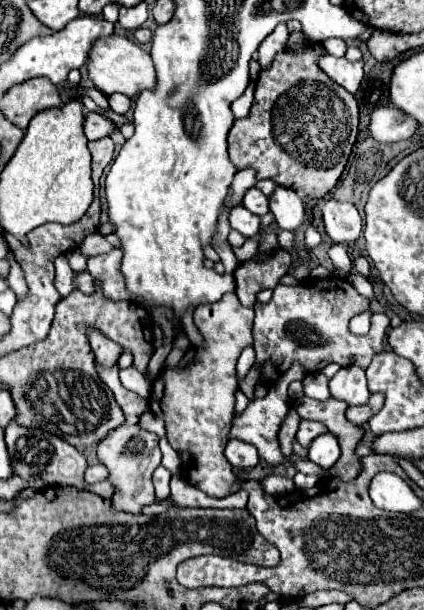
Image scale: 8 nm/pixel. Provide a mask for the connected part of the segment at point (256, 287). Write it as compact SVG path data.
M280 249L274 257L264 261L246 261L234 271L236 277L236 295L242 305L252 307L256 303L256 295L264 289L274 289L278 279L286 275L290 269L290 253Z

